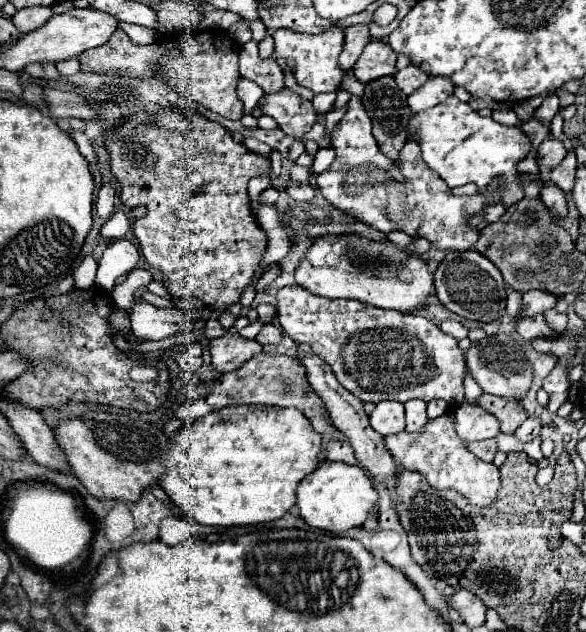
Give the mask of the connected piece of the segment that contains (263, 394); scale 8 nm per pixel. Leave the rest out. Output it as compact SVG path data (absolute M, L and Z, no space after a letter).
M266 352L254 356L242 368L238 368L230 374L224 374L218 382L214 382L206 396L202 396L202 398L190 402L188 406L180 408L178 418L184 424L190 424L190 422L206 416L208 412L214 412L214 410L220 410L220 408L226 408L226 406L236 406L236 404L296 406L298 410L302 410L306 414L306 418L312 422L316 432L320 432L324 438L340 438L340 430L334 424L330 424L320 396L316 396L316 392L312 392L310 384L306 382L304 366L300 362L296 362L296 358L272 356L272 354L266 354Z

